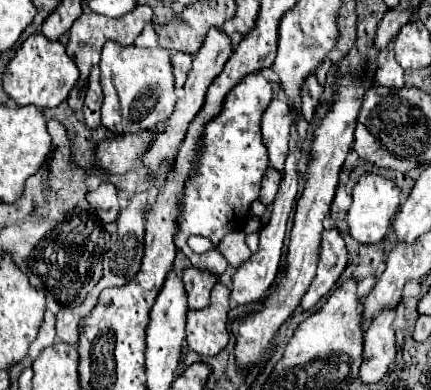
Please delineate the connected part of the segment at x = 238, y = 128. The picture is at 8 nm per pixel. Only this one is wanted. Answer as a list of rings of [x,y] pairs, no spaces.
[[[259,72],[245,76],[227,94],[223,112],[217,118],[213,118],[213,122],[209,122],[209,126],[205,128],[199,174],[197,178],[191,178],[189,186],[185,188],[185,198],[181,204],[183,212],[177,230],[177,248],[187,254],[193,266],[207,268],[217,276],[223,274],[227,268],[225,256],[217,248],[211,248],[205,254],[195,254],[187,246],[187,238],[193,234],[205,236],[213,242],[213,246],[217,246],[227,232],[243,230],[249,206],[253,200],[259,198],[261,178],[269,168],[267,148],[261,140],[259,120],[271,100],[271,84]]]

